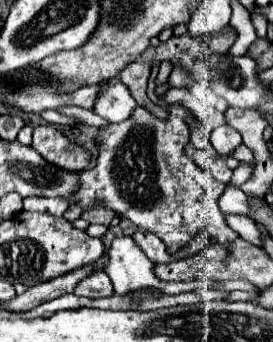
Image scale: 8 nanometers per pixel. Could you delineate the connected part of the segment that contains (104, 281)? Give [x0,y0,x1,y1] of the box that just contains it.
[73,271,113,297]

